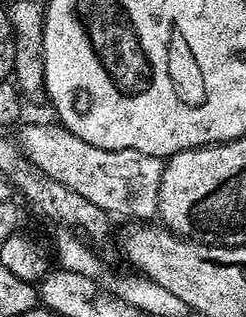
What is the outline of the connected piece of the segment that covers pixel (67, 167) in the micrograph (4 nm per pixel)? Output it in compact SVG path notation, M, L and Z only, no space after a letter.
M28 126L18 134L20 150L46 176L86 196L109 216L121 214L132 220L152 220L158 214L158 188L162 184L165 159L137 150L107 150L86 144L65 126Z

